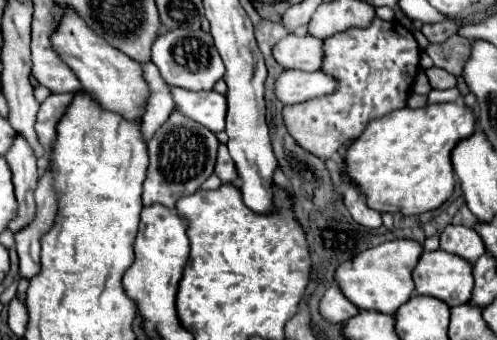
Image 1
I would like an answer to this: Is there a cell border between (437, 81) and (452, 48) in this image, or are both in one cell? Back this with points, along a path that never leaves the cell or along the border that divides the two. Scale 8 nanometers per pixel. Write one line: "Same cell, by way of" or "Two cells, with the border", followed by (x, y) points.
Two cells, with the border (434, 66), (440, 67), (441, 69), (444, 69), (445, 71), (451, 73), (451, 75), (457, 77)

